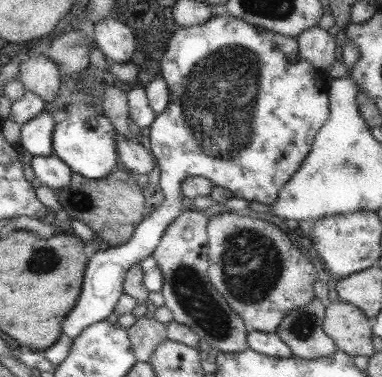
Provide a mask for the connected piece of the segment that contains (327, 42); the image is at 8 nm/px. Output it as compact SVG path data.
M315 24L303 30L297 37L298 55L312 63L320 71L328 71L335 58L336 41L325 29Z

